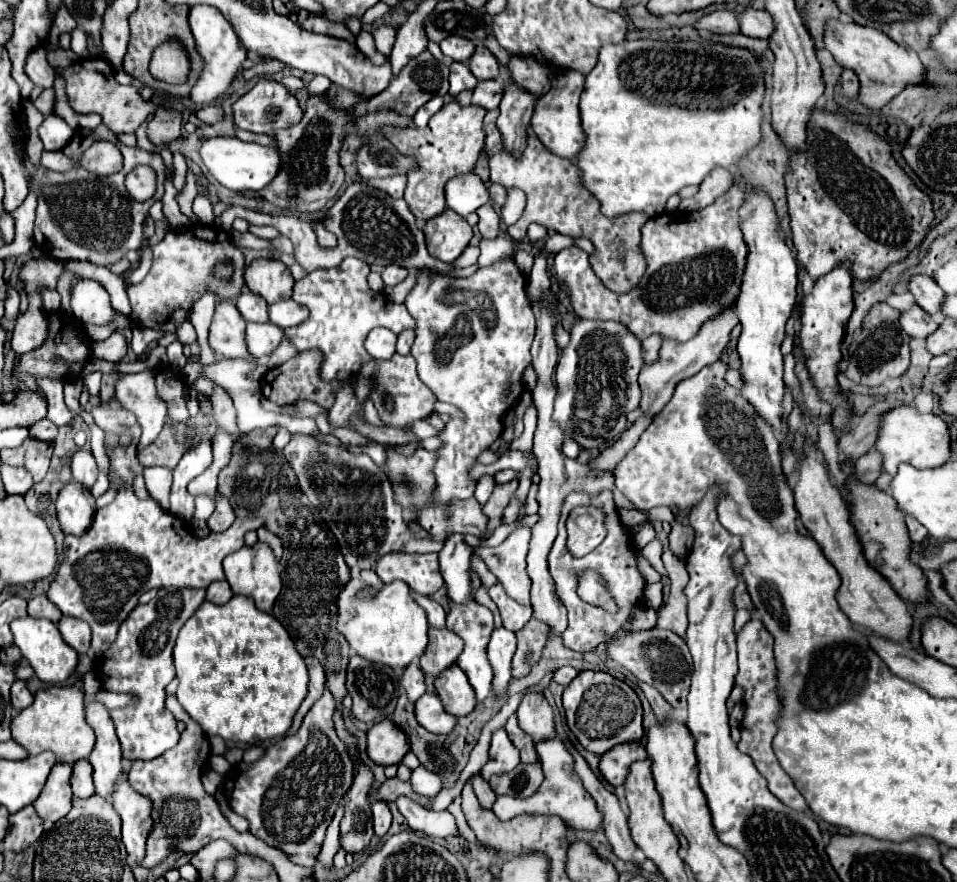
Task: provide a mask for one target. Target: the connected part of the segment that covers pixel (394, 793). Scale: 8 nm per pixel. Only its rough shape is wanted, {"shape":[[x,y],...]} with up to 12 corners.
{"shape":[[386,779],[370,791],[370,801],[392,803],[400,795],[428,807],[432,799],[414,793],[408,781]]}

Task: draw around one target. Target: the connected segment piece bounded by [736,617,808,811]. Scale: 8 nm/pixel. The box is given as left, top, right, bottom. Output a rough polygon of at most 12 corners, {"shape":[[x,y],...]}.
{"shape":[[758,617],[738,633],[746,709],[738,749],[784,805],[804,797],[778,765],[780,711],[772,637]]}

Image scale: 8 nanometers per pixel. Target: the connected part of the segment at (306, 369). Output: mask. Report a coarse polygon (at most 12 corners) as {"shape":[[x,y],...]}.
{"shape":[[300,353],[262,379],[276,405],[306,399],[328,409],[334,389],[322,383],[318,353]]}

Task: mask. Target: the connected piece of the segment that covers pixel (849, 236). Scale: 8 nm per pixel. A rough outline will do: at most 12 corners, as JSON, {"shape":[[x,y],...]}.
{"shape":[[812,111],[786,177],[812,279],[866,281],[934,213],[890,145]]}

